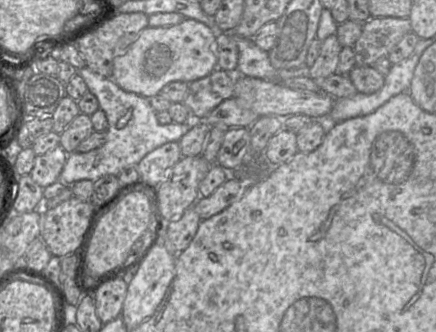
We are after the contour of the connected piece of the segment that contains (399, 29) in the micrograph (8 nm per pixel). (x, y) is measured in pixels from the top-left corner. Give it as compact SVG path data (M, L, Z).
M371 17L363 23L362 33L353 46L356 66L371 66L377 59L387 57L395 45L411 31L408 18Z

